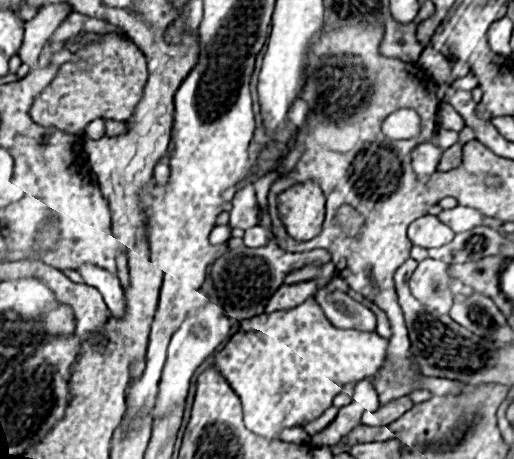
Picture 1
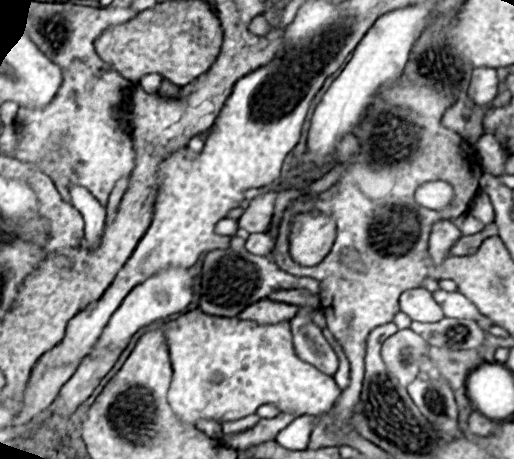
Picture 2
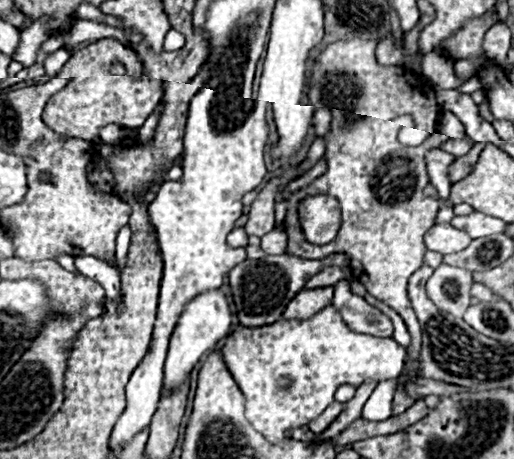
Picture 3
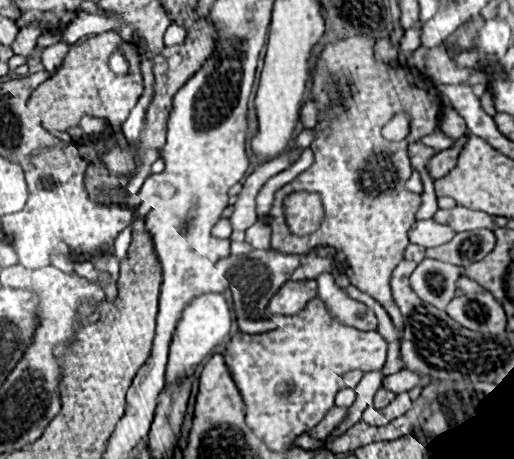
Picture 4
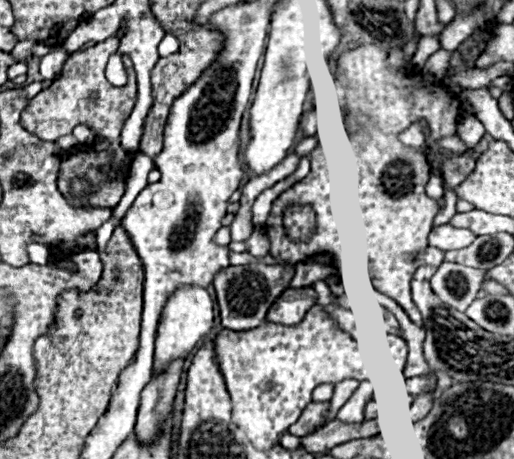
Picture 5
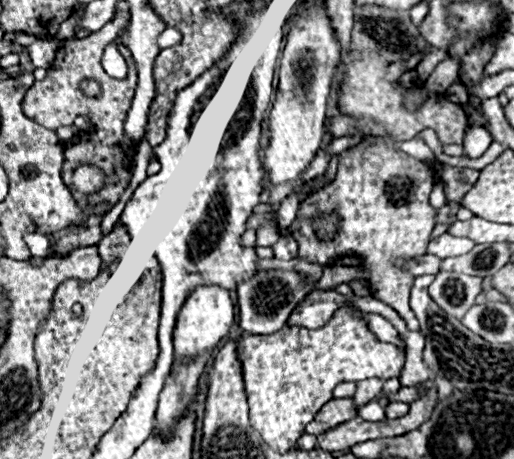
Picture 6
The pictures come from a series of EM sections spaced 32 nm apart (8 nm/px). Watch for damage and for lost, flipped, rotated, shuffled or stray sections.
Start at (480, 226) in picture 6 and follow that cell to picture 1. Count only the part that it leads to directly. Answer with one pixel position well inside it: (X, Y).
(459, 219)

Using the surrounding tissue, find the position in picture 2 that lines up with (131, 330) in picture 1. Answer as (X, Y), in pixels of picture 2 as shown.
(98, 267)

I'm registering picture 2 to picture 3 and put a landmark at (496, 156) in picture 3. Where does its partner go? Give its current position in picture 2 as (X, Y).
(499, 249)

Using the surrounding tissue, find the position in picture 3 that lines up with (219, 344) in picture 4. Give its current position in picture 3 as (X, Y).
(219, 338)

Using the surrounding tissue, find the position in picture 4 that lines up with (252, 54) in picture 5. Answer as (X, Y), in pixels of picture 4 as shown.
(255, 45)

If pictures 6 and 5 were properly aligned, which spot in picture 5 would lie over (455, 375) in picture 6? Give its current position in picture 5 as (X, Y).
(454, 366)

